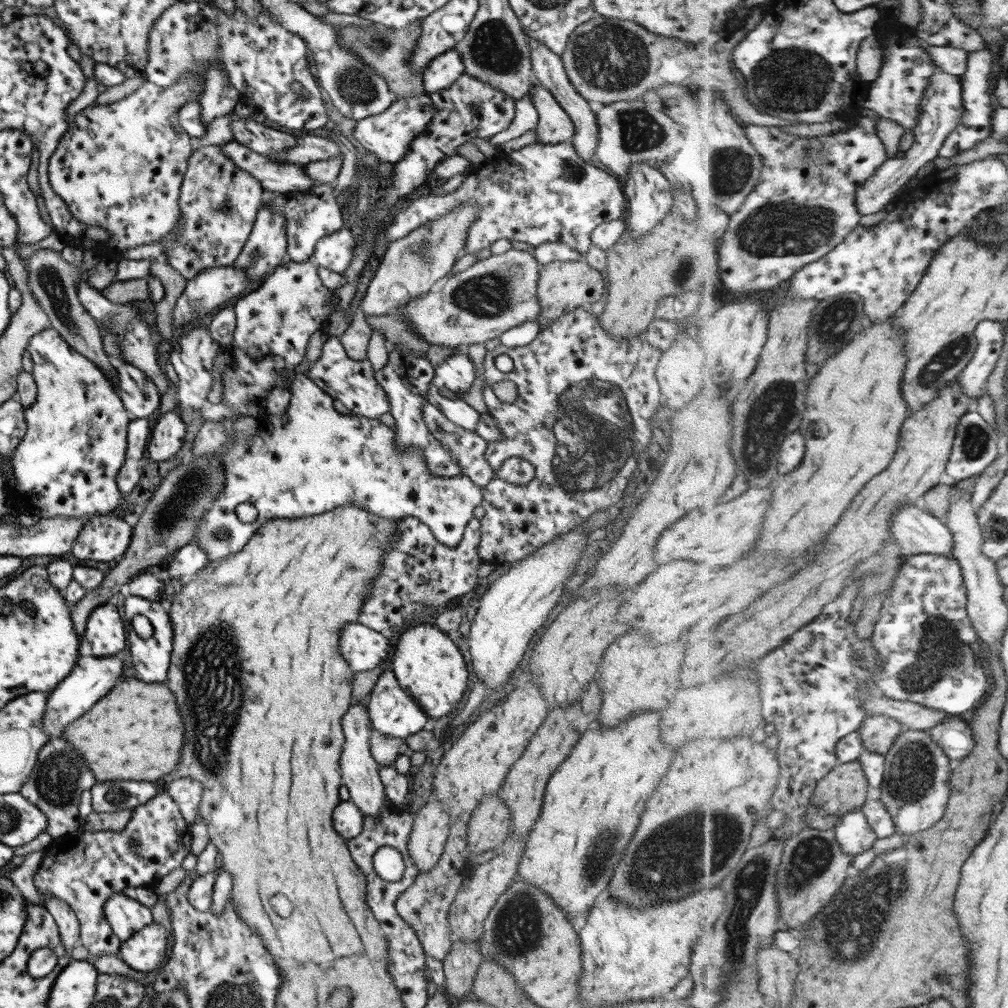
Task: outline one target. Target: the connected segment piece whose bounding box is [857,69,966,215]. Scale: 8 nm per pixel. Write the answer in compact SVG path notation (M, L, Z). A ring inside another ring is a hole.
M939 69L937 74L930 80L925 95L922 98L921 115L918 123L912 128L916 141L902 158L891 157L871 177L857 194L857 207L862 215L875 215L881 212L887 204L896 202L901 193L901 188L909 182L911 177L920 177L922 168L930 163L933 158L939 156L943 143L949 138L959 124L962 123L963 113L966 107L963 100L962 82L958 76L949 74Z

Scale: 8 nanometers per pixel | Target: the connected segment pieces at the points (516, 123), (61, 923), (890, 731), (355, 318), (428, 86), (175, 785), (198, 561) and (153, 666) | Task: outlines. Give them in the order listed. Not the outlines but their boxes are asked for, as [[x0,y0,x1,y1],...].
[[488,94,538,150],[41,896,78,956],[859,714,904,756],[339,306,372,363],[422,49,464,95],[166,778,201,826],[165,540,208,577],[123,595,172,682]]

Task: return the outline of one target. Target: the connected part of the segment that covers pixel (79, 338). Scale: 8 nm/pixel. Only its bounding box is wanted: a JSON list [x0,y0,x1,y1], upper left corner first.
[25,248,119,390]

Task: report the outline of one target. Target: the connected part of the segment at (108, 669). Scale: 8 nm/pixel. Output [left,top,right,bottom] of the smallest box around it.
[43,654,123,736]

